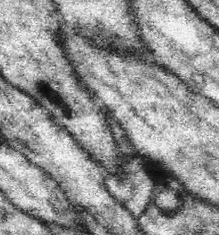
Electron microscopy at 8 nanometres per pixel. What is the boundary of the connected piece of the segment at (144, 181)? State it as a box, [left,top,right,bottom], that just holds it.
[106,155,156,218]

